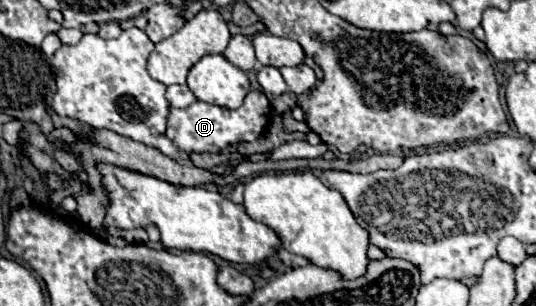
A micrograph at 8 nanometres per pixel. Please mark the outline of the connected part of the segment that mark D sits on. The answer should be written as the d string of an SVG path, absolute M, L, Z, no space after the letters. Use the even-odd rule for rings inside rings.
M250 91L244 103L234 111L196 101L192 103L192 107L186 107L186 109L170 107L168 127L164 135L186 153L220 153L228 145L256 141L266 129L270 115L272 115L272 107L268 97L262 91Z

